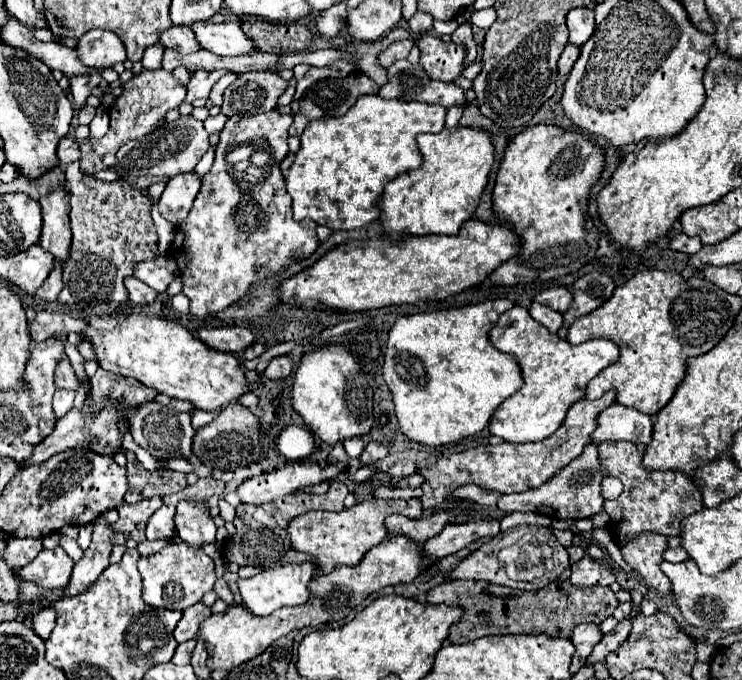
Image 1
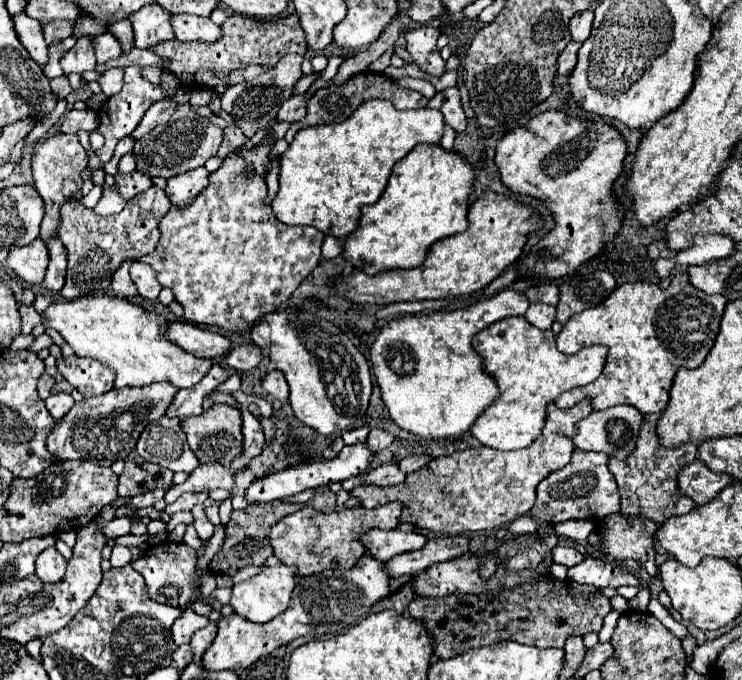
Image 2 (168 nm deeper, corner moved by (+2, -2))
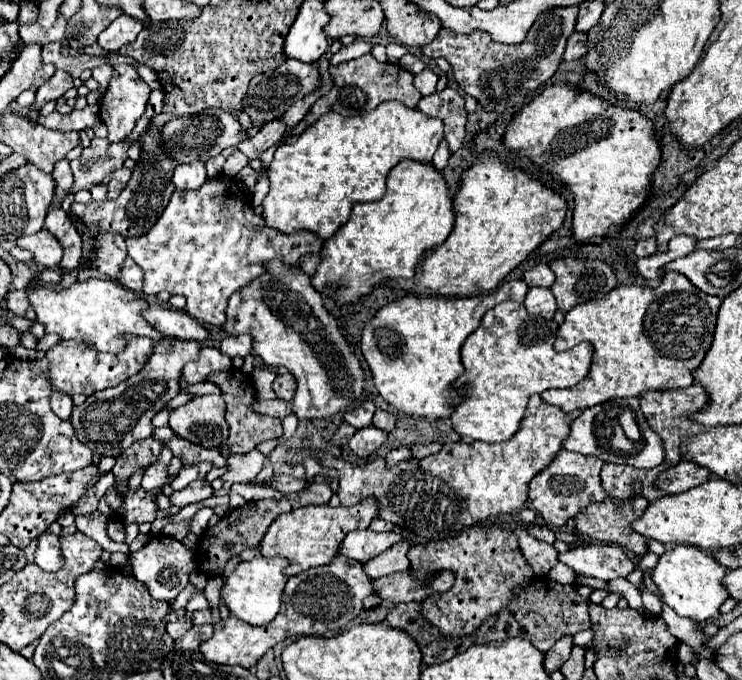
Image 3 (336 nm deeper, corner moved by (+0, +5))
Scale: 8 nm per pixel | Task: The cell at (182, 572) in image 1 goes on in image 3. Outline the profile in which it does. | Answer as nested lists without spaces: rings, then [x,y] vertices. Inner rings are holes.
[[[152,537],[141,551],[131,553],[133,577],[147,583],[151,595],[157,601],[173,601],[181,593],[181,589],[187,587],[189,573],[195,569],[196,565],[194,551],[170,537]]]

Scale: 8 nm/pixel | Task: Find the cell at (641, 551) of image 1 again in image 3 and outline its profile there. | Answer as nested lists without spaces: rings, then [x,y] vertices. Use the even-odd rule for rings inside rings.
[[[633,497],[633,499],[605,499],[603,503],[593,503],[591,507],[587,507],[587,511],[581,511],[575,517],[575,527],[579,533],[587,535],[589,539],[597,541],[597,543],[607,543],[607,545],[617,545],[623,549],[629,549],[631,553],[643,557],[649,549],[647,549],[647,539],[643,535],[639,535],[633,529],[633,521],[637,521],[645,509],[647,509],[649,501],[643,497]]]

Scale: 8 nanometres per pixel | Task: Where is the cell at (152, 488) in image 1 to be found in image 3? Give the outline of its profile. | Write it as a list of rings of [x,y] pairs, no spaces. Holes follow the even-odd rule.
[[[143,439],[139,443],[133,443],[127,451],[123,451],[123,455],[117,457],[115,467],[111,469],[111,473],[115,475],[115,481],[125,483],[137,471],[143,471],[149,465],[153,465],[161,457],[161,449],[163,447],[157,439]]]

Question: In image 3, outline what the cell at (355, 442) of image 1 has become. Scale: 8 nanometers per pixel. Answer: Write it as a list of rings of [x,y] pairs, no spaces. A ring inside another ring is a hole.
[[[365,401],[361,403],[357,409],[353,411],[347,411],[343,415],[343,419],[355,427],[355,429],[363,429],[363,427],[369,427],[371,425],[371,419],[373,419],[373,413],[375,413],[375,405],[371,401]]]

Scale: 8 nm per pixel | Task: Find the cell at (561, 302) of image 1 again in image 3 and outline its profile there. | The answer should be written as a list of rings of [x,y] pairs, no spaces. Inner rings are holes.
[[[543,263],[541,265],[535,265],[529,271],[525,271],[523,279],[525,279],[525,283],[529,287],[553,287],[553,283],[555,283],[553,271],[547,265],[543,265]]]

